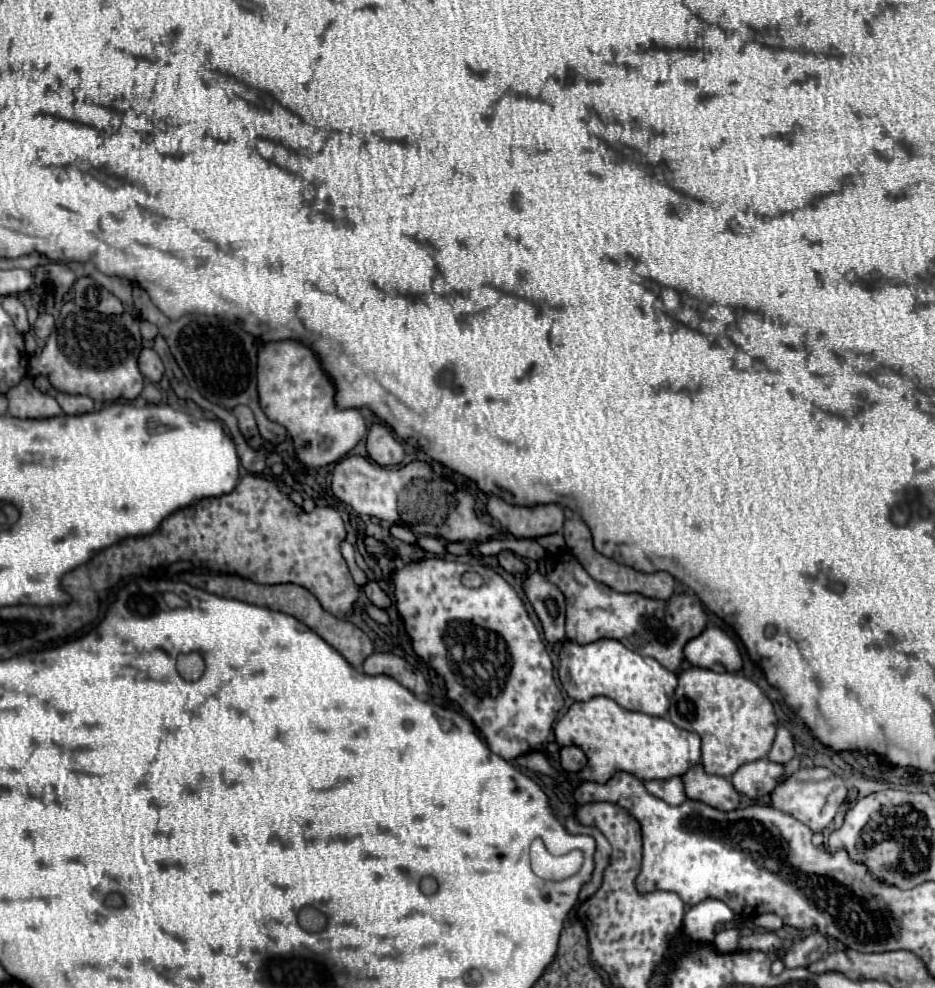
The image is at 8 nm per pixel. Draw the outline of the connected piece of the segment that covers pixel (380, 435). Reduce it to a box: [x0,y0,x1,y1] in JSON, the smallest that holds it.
[366,424,404,466]

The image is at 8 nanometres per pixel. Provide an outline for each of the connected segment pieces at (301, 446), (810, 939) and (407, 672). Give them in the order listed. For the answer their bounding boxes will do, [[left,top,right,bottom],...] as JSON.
[[258,342,366,466],[782,932,826,968],[364,652,418,692]]

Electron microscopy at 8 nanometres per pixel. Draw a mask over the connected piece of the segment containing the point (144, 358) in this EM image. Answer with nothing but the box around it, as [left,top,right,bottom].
[138,348,164,382]

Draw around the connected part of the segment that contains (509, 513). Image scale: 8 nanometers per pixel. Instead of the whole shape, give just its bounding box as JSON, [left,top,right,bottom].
[488,496,564,538]

